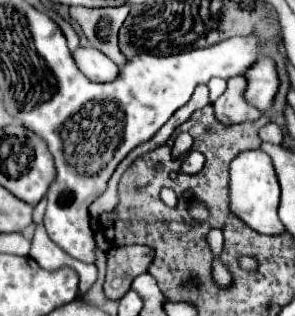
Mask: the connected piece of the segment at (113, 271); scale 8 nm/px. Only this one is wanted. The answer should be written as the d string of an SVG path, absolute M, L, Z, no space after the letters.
M145 245L113 247L107 253L105 295L109 299L121 299L131 289L133 279L141 273L147 273L151 259L155 259L155 251Z

